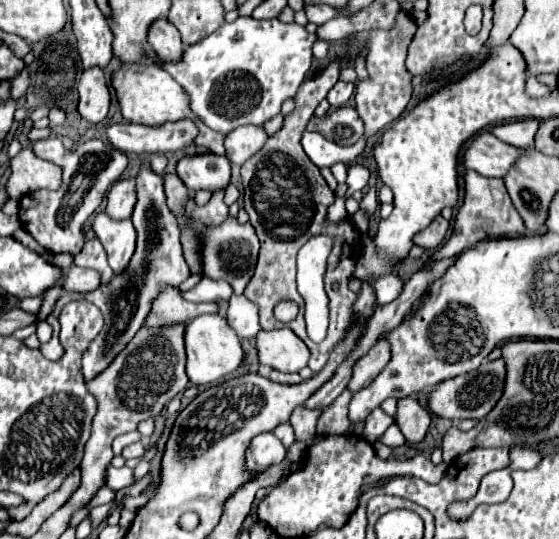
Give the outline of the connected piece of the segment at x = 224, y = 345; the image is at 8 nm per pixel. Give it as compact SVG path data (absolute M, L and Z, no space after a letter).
M202 314L188 322L188 326L186 326L186 354L188 354L186 374L188 374L190 382L196 386L212 384L212 382L232 374L234 370L240 368L240 364L244 360L242 340L228 326L226 318L222 318L220 314Z

